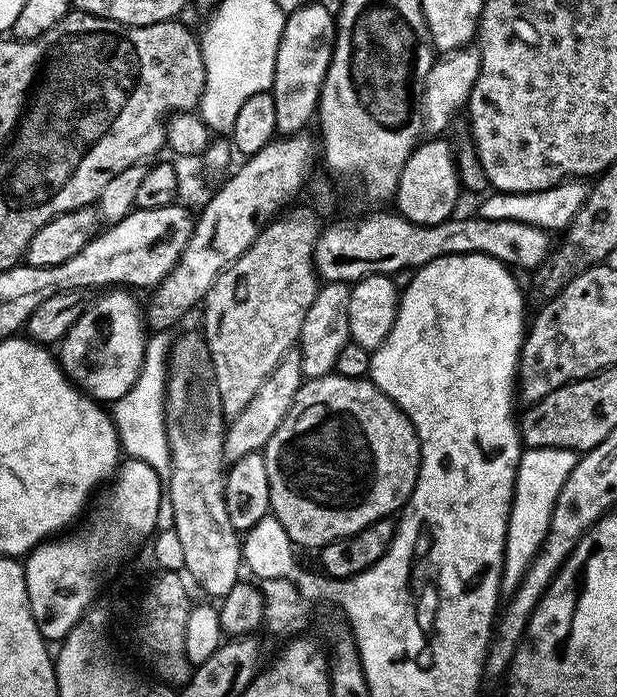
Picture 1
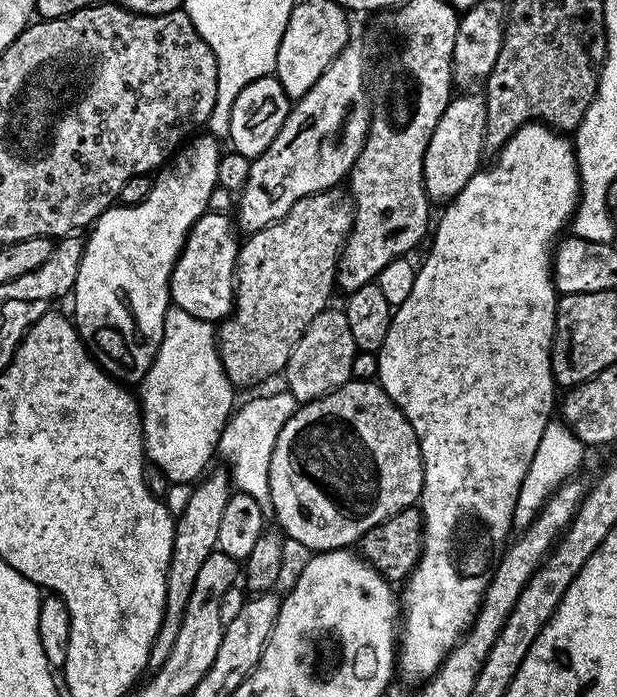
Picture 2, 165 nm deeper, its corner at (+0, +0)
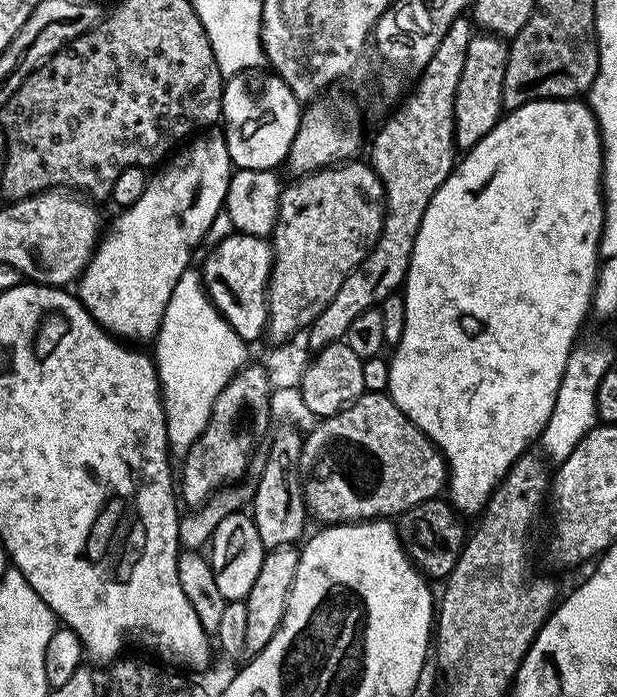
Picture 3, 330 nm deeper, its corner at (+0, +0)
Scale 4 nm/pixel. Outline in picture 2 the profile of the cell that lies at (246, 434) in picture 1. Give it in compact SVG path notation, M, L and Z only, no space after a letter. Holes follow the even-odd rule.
M227 471L214 472L205 475L191 489L193 492L189 494L184 509L181 510L180 516L178 512L175 517L174 542L166 574L166 606L162 614L162 626L158 626L158 634L154 634L148 659L149 673L159 670L165 664L166 658L170 658L170 650L174 650L174 641L178 638L178 630L182 630L182 618L186 618L186 606L190 602L190 593L194 590L194 578L198 578L202 562L206 562L206 558L210 558L210 554L218 548L222 513L226 511L226 502L232 496L234 485Z

